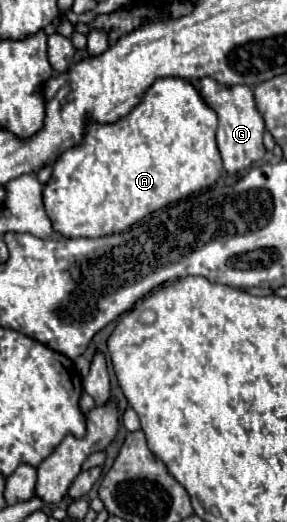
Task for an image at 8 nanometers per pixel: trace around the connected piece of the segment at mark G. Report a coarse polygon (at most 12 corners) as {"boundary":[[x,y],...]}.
{"boundary":[[212,78],[194,82],[218,114],[224,170],[264,156],[264,116],[252,88]]}

